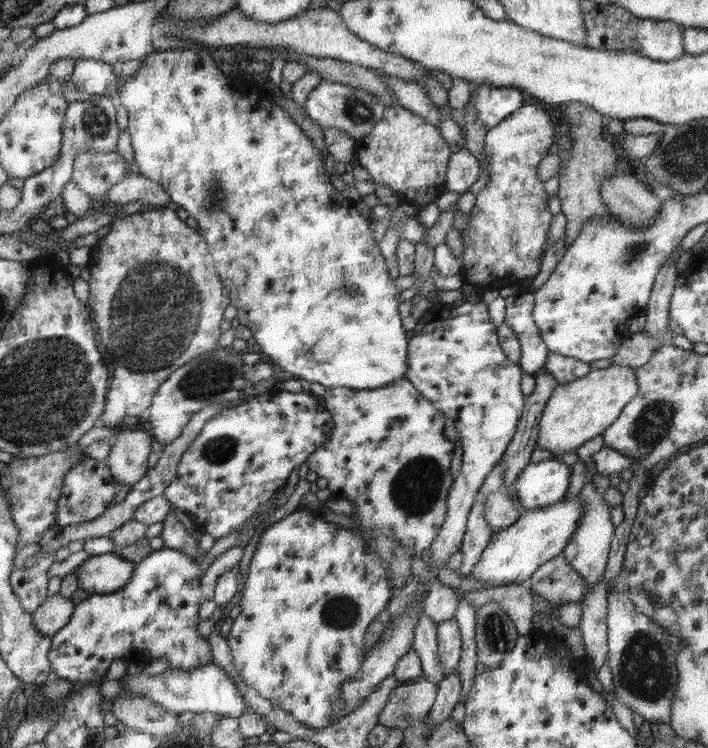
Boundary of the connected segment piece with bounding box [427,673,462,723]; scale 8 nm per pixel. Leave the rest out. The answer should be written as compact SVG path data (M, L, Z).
M458 673L451 674L442 679L438 685L439 689L437 690L435 704L427 716L427 718L429 718L428 723L430 723L430 721L441 723L444 719L448 719L456 703L460 702L462 683L460 682L460 675Z

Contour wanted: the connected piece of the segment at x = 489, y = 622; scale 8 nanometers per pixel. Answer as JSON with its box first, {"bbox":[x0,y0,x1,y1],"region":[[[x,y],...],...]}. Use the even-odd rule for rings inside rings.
{"bbox":[475,603,520,668],"region":[[[487,603],[476,610],[475,629],[477,662],[485,668],[499,668],[520,635],[512,619],[497,603]]]}

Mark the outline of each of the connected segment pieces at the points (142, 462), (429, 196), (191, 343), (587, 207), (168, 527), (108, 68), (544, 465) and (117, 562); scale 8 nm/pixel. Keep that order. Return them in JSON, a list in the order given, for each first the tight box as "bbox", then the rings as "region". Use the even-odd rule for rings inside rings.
[{"bbox":[107,427,153,486],"region":[[[126,427],[116,434],[107,464],[116,483],[134,486],[150,470],[153,436],[141,427]]]},{"bbox":[354,105,453,208],"region":[[[393,105],[385,108],[382,120],[368,134],[355,139],[354,164],[366,168],[374,183],[386,184],[400,200],[424,208],[436,202],[444,188],[446,164],[453,153],[446,141],[444,136],[440,136],[438,127],[402,106]]]},{"bbox":[88,207,230,426],"region":[[[162,207],[162,210],[152,210],[151,208],[140,210],[139,212],[121,215],[115,217],[110,224],[110,232],[100,238],[93,247],[92,258],[90,260],[91,279],[89,280],[88,304],[91,305],[92,311],[96,313],[96,327],[99,329],[101,346],[105,348],[106,354],[109,355],[109,364],[112,367],[112,382],[107,394],[107,410],[101,415],[101,425],[118,426],[118,422],[124,416],[137,416],[142,419],[142,412],[150,406],[150,400],[158,394],[159,387],[167,382],[172,372],[178,367],[191,362],[192,359],[200,358],[200,355],[206,355],[208,352],[218,348],[219,338],[222,334],[220,324],[226,314],[224,310],[230,306],[228,291],[220,281],[216,272],[216,265],[212,255],[208,252],[208,245],[204,235],[200,236],[198,230],[190,228],[186,222],[182,222],[174,210],[168,210]]]},{"bbox":[557,103,616,248],"region":[[[581,103],[566,104],[565,118],[570,124],[570,140],[572,140],[572,149],[566,151],[561,148],[562,167],[558,171],[557,177],[560,182],[558,197],[562,201],[562,213],[567,218],[566,230],[564,234],[564,243],[566,248],[570,247],[583,234],[584,226],[591,222],[592,218],[610,217],[611,210],[603,200],[600,192],[603,181],[610,180],[616,172],[616,150],[614,144],[608,144],[608,140],[602,134],[604,126],[604,116],[599,114],[595,109],[587,108]]]},{"bbox":[159,510,203,561],"region":[[[173,510],[168,512],[168,516],[164,516],[163,524],[162,534],[159,537],[164,541],[165,548],[178,549],[179,552],[186,553],[188,557],[197,561],[203,556],[199,542],[193,538],[193,534],[186,531]]]},{"bbox":[71,60,119,97],"region":[[[75,60],[71,80],[77,90],[90,90],[90,95],[109,97],[119,92],[113,66],[98,60]]]},{"bbox":[512,458,570,511],"region":[[[557,458],[530,462],[521,470],[512,497],[518,499],[526,511],[562,502],[570,488],[570,469],[570,465]]]},{"bbox":[72,553,135,595],"region":[[[114,553],[91,556],[72,573],[78,579],[79,589],[88,592],[89,595],[108,595],[123,590],[130,583],[134,574],[135,564]]]}]

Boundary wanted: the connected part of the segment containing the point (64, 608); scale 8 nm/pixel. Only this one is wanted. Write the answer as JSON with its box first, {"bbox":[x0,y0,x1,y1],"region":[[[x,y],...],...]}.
{"bbox":[31,594,74,636],"region":[[[54,594],[31,613],[34,617],[35,627],[42,635],[54,636],[61,628],[64,628],[74,612],[74,602],[71,598],[65,598],[60,594]]]}

